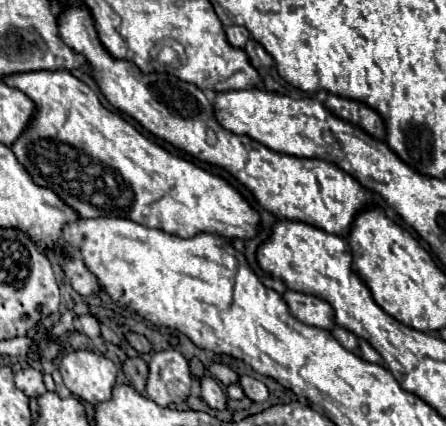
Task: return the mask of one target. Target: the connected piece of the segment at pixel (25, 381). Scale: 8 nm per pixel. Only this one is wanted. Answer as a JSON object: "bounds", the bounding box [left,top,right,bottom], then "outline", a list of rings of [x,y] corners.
{"bounds":[16,369,46,397],"outline":[[[22,369],[16,373],[16,387],[26,393],[28,397],[40,397],[46,393],[46,387],[44,387],[44,381],[42,381],[42,371],[38,369]]]}

